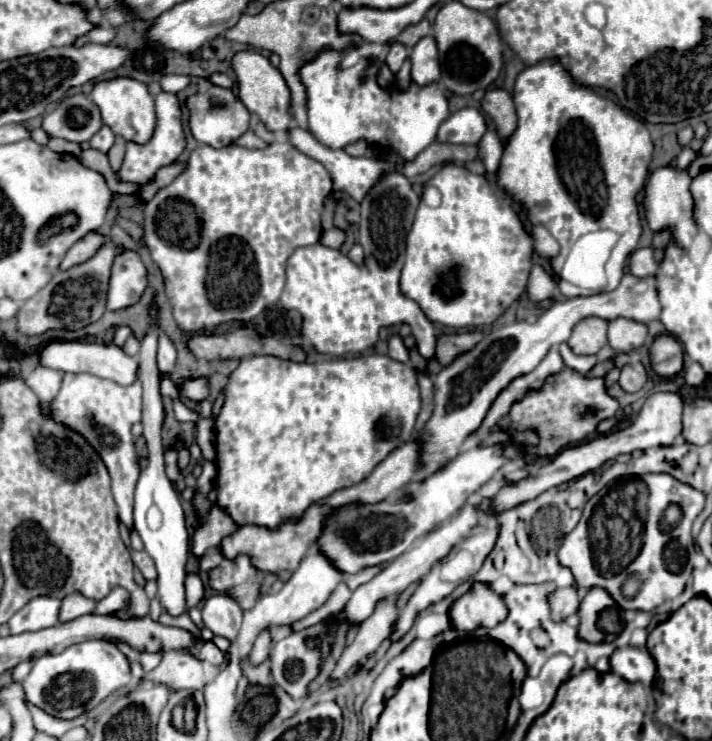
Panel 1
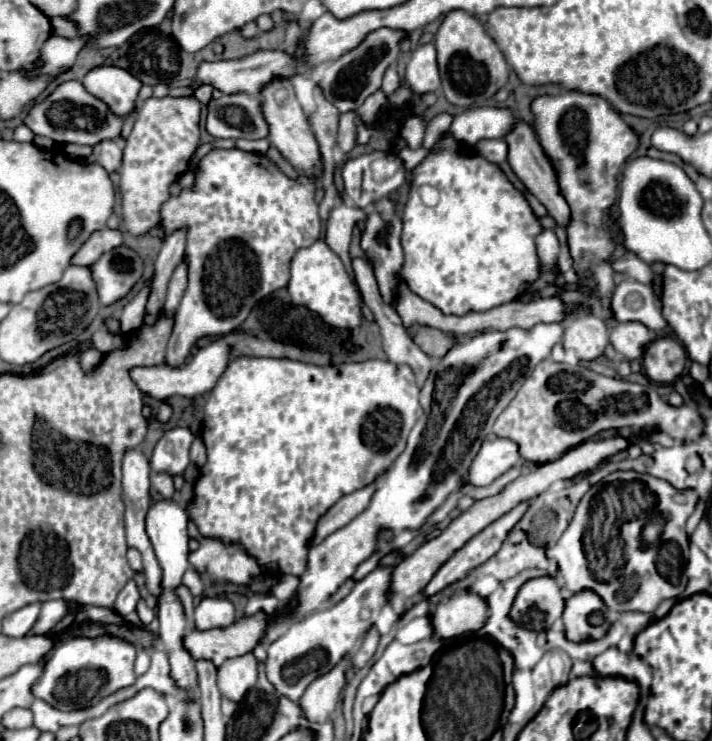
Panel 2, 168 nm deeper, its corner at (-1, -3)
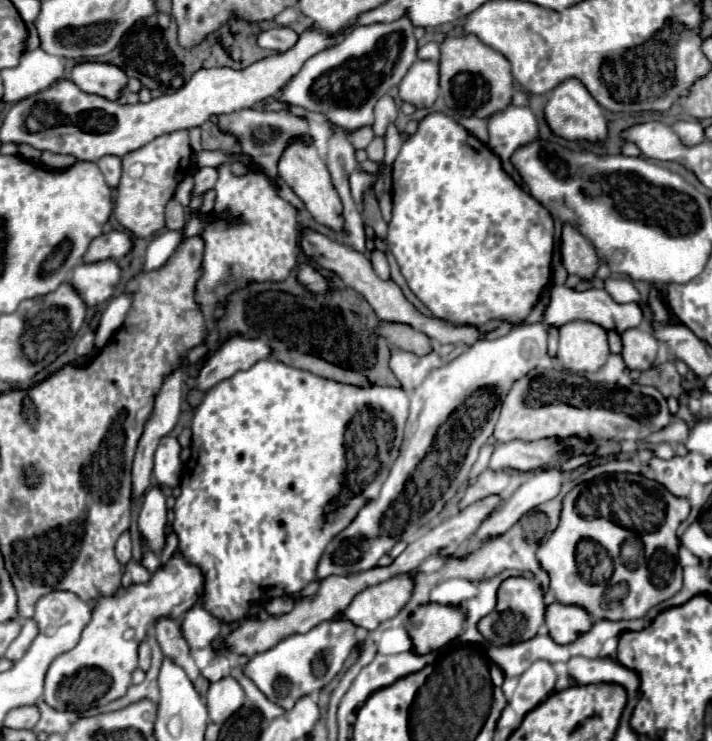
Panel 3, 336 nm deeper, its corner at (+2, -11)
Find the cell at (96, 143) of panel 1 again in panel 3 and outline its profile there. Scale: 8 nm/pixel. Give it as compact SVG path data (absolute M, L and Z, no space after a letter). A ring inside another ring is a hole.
M104 156L102 160L98 160L98 168L106 178L106 184L110 188L116 188L120 182L120 172L122 172L122 160L118 160L116 156Z

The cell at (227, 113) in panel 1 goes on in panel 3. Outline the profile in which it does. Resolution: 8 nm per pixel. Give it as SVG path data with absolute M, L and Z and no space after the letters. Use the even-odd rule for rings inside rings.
M246 108L246 110L238 110L232 112L228 116L220 116L218 126L224 132L232 132L244 154L252 158L252 162L268 176L274 178L276 170L278 170L278 160L282 156L282 152L288 148L290 142L294 140L302 140L304 144L312 144L312 136L308 130L308 120L304 116L294 116L290 110L278 110L278 112L268 112L268 110L256 110L256 108Z

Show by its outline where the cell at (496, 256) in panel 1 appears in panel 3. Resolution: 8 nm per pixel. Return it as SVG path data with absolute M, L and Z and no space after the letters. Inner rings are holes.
M430 112L426 118L418 122L418 130L404 140L394 164L392 164L392 220L388 224L388 250L394 254L402 276L406 278L412 294L436 316L456 324L484 324L488 320L506 320L514 326L522 324L526 316L536 306L542 290L552 282L552 248L554 248L554 220L550 212L534 200L524 188L520 188L512 176L508 176L502 168L500 158L482 144L476 136L472 136L454 116L446 116L442 112Z

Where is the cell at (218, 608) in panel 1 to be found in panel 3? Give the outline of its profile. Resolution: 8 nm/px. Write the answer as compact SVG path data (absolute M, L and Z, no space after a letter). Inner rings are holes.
M200 604L190 608L180 622L180 634L190 650L212 646L212 642L218 638L218 632L220 622L210 616L210 612L206 612Z

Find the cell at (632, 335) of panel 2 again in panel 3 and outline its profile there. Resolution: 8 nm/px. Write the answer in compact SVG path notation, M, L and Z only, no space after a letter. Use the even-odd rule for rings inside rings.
M632 328L622 334L622 358L630 370L648 370L658 354L658 340L648 328Z

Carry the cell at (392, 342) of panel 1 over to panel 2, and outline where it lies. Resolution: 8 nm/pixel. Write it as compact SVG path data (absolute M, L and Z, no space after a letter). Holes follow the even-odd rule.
M353 258L353 272L355 272L355 280L357 280L357 284L359 284L361 292L363 292L363 302L365 302L365 306L375 314L375 320L377 320L377 324L379 324L379 328L381 328L383 350L385 350L387 358L389 358L391 362L411 366L411 370L413 370L413 374L415 374L415 378L417 378L417 386L423 388L423 384L425 384L425 380L427 380L427 376L429 376L429 372L431 372L433 360L431 360L425 352L421 352L421 348L411 340L411 336L407 334L407 330L405 330L405 326L403 326L399 314L397 314L393 308L389 308L389 306L381 300L381 294L379 294L377 280L375 280L375 276L373 276L371 264L369 264L367 260L363 260L363 258Z

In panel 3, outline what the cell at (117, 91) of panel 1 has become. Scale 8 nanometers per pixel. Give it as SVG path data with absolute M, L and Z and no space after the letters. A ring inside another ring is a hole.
M80 62L72 70L72 82L84 92L106 96L116 100L118 94L126 88L128 76L122 68L108 62Z

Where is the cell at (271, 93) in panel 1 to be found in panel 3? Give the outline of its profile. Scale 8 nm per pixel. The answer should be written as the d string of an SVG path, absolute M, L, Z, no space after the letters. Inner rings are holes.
M302 140L292 142L286 152L280 158L278 164L278 176L296 192L296 196L304 202L306 210L314 216L314 220L322 226L328 226L336 234L344 234L344 218L342 218L342 202L338 198L338 192L330 180L330 172L320 160L314 146L306 146Z

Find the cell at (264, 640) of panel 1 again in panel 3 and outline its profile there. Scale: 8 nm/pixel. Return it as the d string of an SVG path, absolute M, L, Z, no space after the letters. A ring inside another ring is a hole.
M226 676L216 684L210 684L208 694L206 694L206 706L208 706L208 716L214 724L224 724L244 702L244 692L242 686Z

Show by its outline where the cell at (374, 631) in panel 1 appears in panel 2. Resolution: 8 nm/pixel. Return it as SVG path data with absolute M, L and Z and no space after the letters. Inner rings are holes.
M341 660L337 666L333 666L325 676L319 676L309 684L305 690L305 696L301 698L301 710L307 720L325 722L331 712L337 706L339 694L345 688L345 670L349 662Z

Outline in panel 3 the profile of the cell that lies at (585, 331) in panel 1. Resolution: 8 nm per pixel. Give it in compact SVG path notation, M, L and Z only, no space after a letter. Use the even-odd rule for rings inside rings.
M574 320L560 328L556 358L566 370L596 372L608 360L606 330L594 322Z

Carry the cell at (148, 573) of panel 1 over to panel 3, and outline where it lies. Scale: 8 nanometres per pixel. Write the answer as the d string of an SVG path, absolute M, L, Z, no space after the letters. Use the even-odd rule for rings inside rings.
M128 532L120 534L114 550L116 550L116 558L118 558L120 564L126 564L132 558L132 544L130 544L130 534Z

